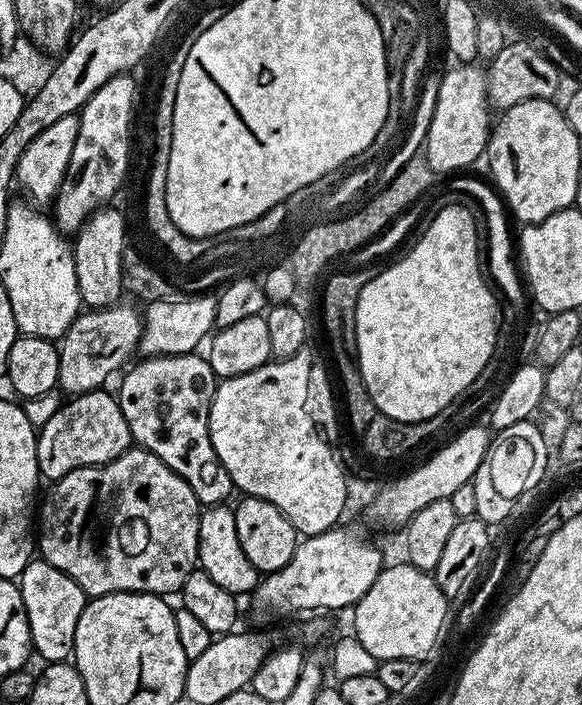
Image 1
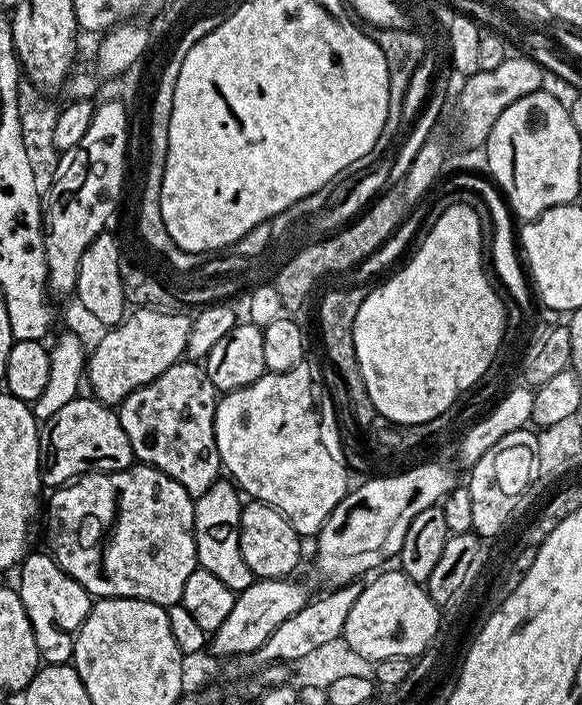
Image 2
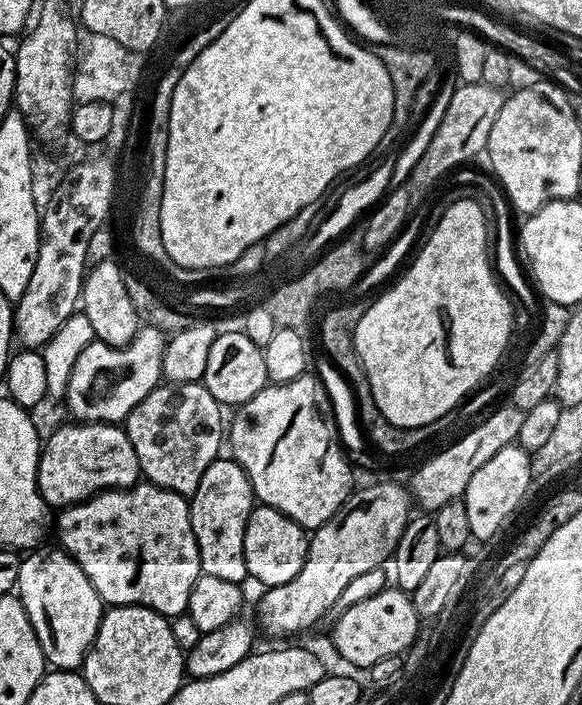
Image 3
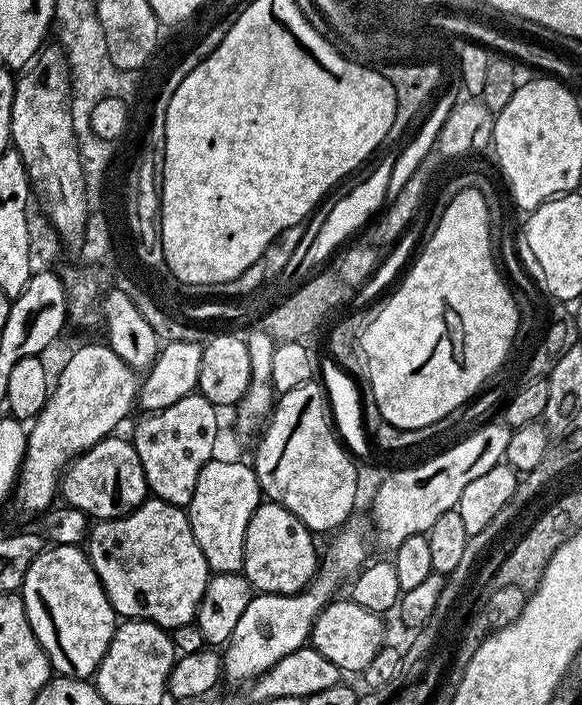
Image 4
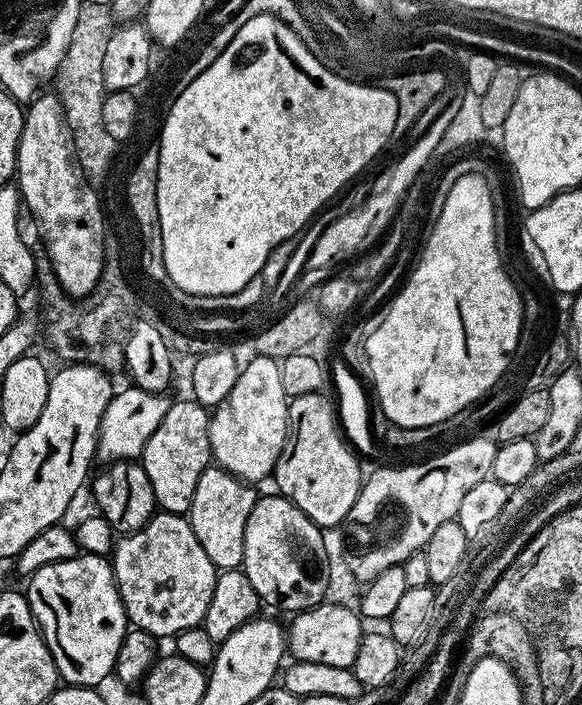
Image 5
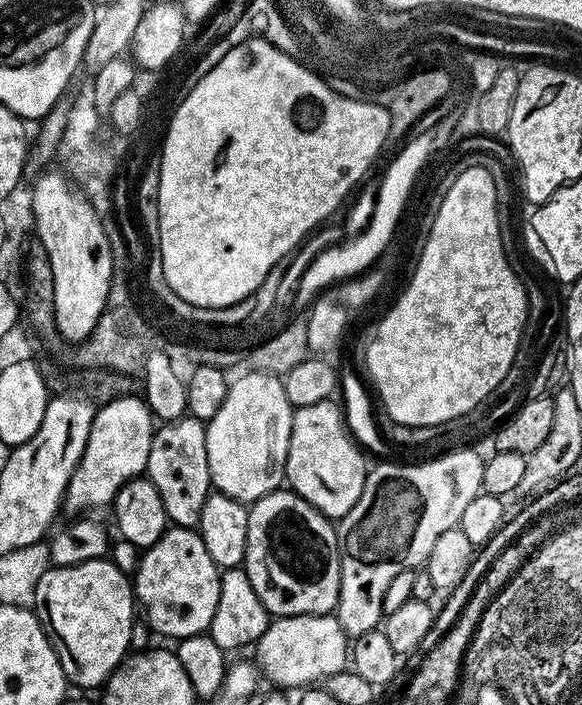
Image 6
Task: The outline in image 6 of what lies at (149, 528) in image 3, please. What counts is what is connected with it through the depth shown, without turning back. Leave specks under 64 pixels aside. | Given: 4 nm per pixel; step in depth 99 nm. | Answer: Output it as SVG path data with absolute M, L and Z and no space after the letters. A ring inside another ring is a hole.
M169 527L167 532L158 538L153 548L143 549L139 564L134 573L134 600L144 611L143 619L149 629L160 636L173 636L179 642L191 636L203 636L208 631L214 618L214 610L218 610L218 594L220 593L220 573L214 558L206 551L206 542L202 542L196 528Z

